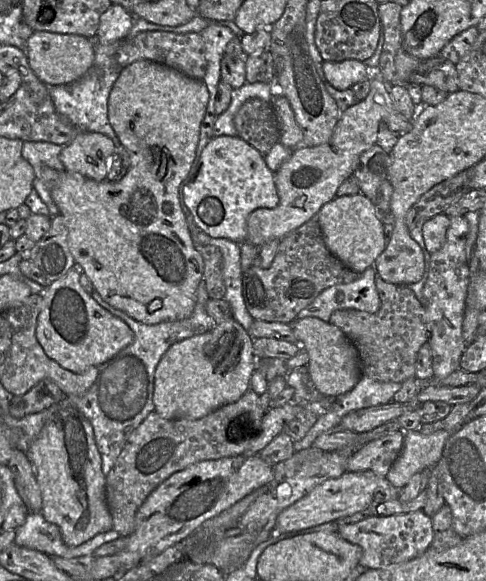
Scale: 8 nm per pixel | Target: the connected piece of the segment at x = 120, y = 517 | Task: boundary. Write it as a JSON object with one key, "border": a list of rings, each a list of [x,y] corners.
{"border":[[[252,389],[238,401],[221,406],[201,419],[164,419],[156,411],[152,411],[131,433],[106,477],[106,502],[112,516],[112,528],[119,535],[129,536],[134,531],[135,516],[139,507],[160,483],[175,472],[200,461],[243,455],[249,444],[257,437],[265,413],[260,396]]]}

